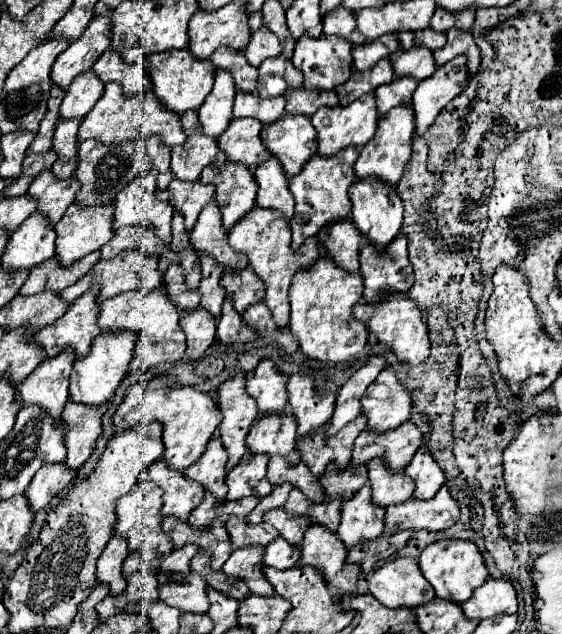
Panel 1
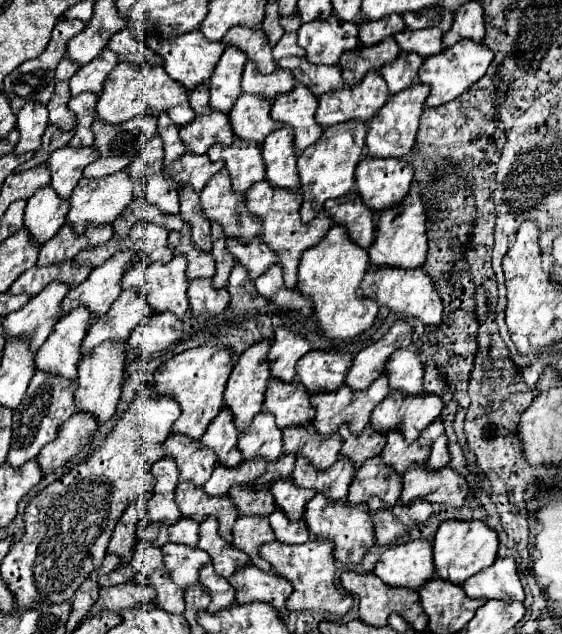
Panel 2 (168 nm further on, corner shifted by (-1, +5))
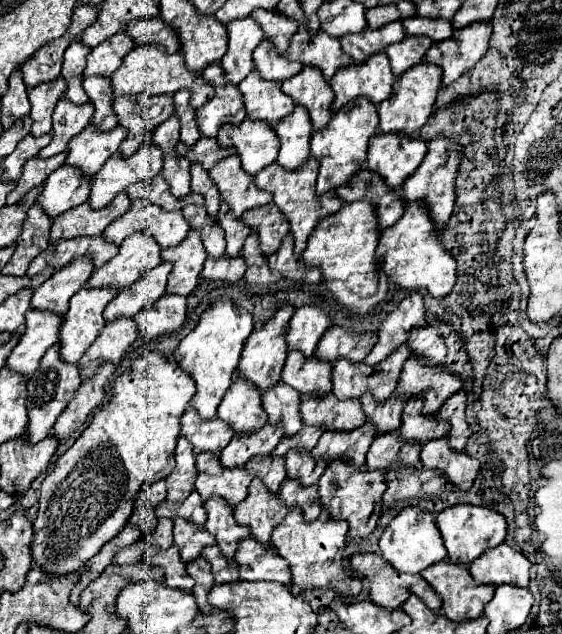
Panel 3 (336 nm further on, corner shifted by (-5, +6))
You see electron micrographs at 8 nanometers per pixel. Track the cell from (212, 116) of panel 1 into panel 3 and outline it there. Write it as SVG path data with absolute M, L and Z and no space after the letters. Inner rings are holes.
M252 17L244 21L232 21L232 25L226 25L226 29L230 41L220 65L226 83L238 85L252 71L252 51L264 37L256 21L252 21Z

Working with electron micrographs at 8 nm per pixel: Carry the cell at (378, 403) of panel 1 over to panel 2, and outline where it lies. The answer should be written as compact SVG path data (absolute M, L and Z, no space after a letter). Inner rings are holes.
M414 344L396 350L384 368L390 388L402 392L422 392L422 378L424 378L424 364L420 360L418 348Z

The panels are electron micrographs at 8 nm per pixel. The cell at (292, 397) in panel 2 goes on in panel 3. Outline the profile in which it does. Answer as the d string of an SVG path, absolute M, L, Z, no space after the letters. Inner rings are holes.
M290 351L286 365L282 369L282 383L294 387L302 397L324 397L332 391L332 365L324 365L322 361L304 361L300 353Z

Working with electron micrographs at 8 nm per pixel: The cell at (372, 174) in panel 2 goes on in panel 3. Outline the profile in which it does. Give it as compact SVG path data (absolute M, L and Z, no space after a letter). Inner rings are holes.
M376 133L370 139L366 167L378 173L390 189L400 189L422 163L426 149L424 139L404 141L404 137L380 137Z

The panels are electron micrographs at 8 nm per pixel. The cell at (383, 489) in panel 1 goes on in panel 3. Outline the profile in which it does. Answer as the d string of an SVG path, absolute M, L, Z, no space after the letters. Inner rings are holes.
M420 397L408 401L402 411L400 439L406 443L424 445L428 439L440 439L448 433L448 425L440 425L434 417L424 417L420 413Z

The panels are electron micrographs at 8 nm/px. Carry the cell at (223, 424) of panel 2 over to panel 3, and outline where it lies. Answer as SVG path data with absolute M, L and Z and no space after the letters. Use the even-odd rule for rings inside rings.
M238 377L218 405L218 419L228 423L236 435L258 433L266 423L264 409L260 409L260 391Z

